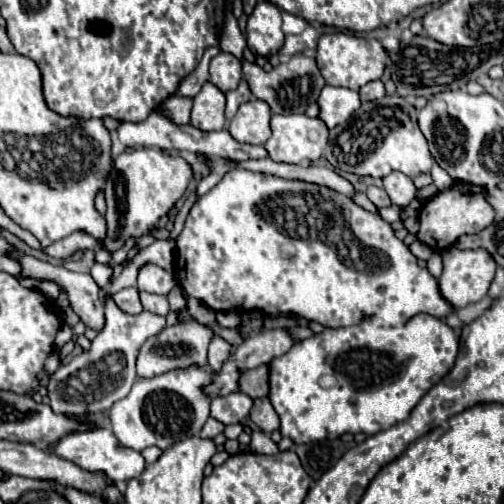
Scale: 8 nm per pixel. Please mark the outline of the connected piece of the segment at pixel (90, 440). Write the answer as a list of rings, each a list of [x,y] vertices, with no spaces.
[[[105,427],[87,431],[87,433],[71,433],[71,435],[63,437],[51,451],[55,455],[61,455],[61,459],[69,459],[71,463],[81,467],[83,471],[101,471],[101,473],[105,473],[105,477],[109,481],[117,483],[117,485],[127,483],[129,479],[135,479],[145,469],[143,455],[139,451],[133,451],[131,447],[125,447],[125,445],[117,443],[117,437],[113,435],[113,431],[109,431]]]

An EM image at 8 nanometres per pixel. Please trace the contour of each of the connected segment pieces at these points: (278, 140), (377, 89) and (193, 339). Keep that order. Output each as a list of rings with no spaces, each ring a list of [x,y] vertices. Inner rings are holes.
[[[273,115],[271,131],[273,135],[265,143],[269,157],[291,165],[319,161],[329,137],[325,123],[307,115]]]
[[[373,81],[373,83],[367,83],[365,87],[361,87],[359,95],[361,95],[361,101],[381,99],[381,97],[385,97],[385,87],[381,81]]]
[[[185,319],[183,323],[171,327],[173,331],[165,329],[159,335],[159,345],[153,345],[153,337],[149,337],[137,355],[137,375],[139,377],[153,377],[153,375],[163,375],[171,369],[179,367],[189,367],[189,365],[201,365],[207,367],[207,347],[211,339],[215,337],[215,331],[195,319]]]

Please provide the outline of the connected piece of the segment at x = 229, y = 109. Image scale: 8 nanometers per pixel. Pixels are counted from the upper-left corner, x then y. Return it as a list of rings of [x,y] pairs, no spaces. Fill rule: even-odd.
[[[245,79],[239,83],[239,87],[237,87],[235,91],[227,91],[227,93],[225,93],[225,97],[227,97],[225,117],[231,119],[231,117],[235,115],[235,111],[237,111],[237,107],[243,105],[243,103],[247,103],[247,101],[251,99],[251,95],[253,95],[253,93],[249,91],[249,85],[245,83]]]

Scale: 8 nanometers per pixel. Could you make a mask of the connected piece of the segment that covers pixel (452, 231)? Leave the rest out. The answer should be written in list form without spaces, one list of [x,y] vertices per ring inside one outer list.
[[[465,185],[461,189],[447,189],[443,193],[437,193],[423,209],[419,217],[421,229],[417,233],[417,239],[425,245],[429,245],[433,251],[443,251],[451,247],[461,235],[473,235],[477,231],[483,231],[493,223],[493,209],[485,199],[485,191],[475,185]]]

